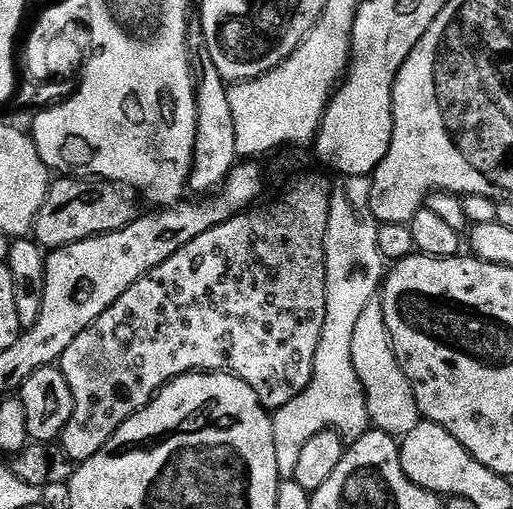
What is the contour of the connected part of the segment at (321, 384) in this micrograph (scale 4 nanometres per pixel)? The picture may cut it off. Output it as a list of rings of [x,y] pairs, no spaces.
[[[343,176],[338,181],[331,187],[329,228],[325,232],[325,328],[321,332],[321,344],[317,344],[315,371],[305,392],[274,411],[271,420],[277,468],[283,480],[294,479],[301,448],[305,448],[306,442],[317,436],[317,432],[336,430],[344,439],[354,440],[366,434],[371,426],[363,385],[353,362],[353,331],[357,329],[357,319],[361,317],[365,304],[376,301],[385,281],[385,259],[377,246],[381,224],[373,216],[370,177]]]

